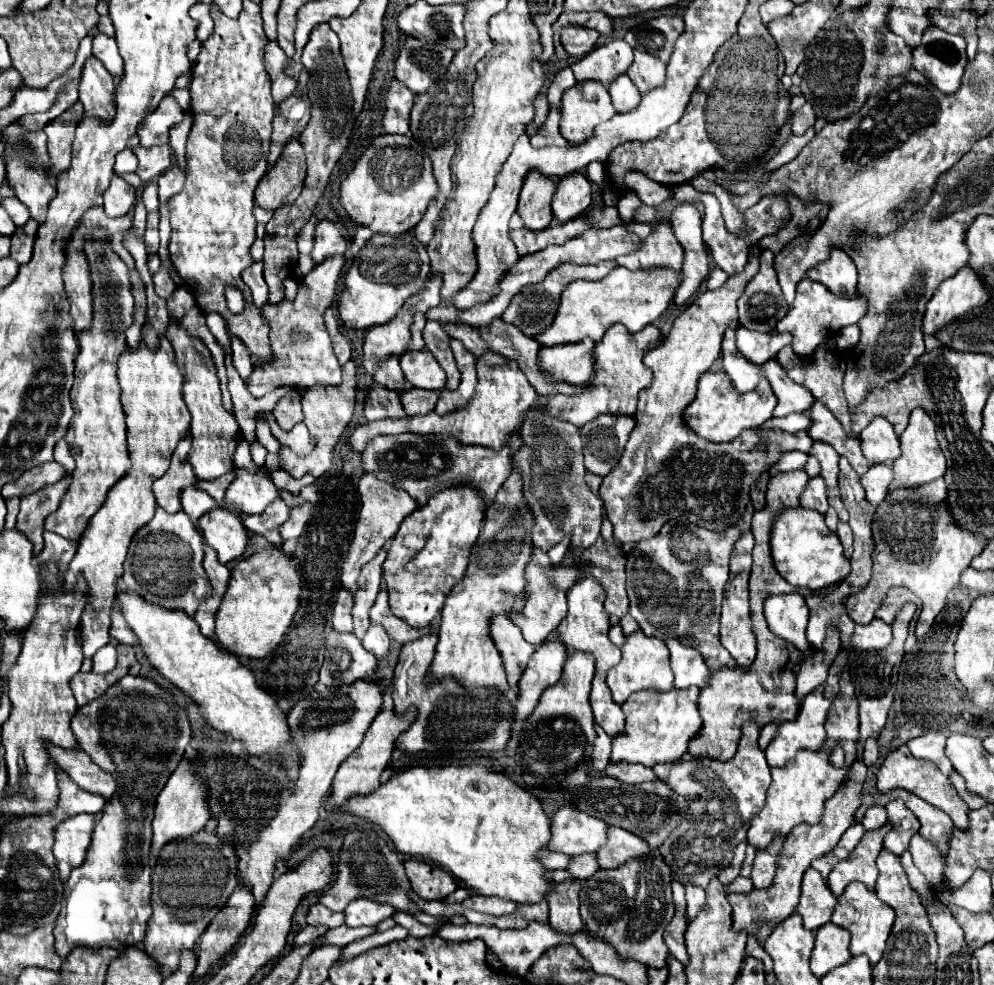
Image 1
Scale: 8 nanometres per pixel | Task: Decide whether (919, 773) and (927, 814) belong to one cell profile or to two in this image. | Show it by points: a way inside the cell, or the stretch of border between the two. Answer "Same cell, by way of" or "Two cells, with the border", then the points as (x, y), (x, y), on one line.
Two cells, with the border (902, 788), (912, 792), (918, 798), (926, 800), (932, 806), (940, 808), (940, 810), (947, 814)

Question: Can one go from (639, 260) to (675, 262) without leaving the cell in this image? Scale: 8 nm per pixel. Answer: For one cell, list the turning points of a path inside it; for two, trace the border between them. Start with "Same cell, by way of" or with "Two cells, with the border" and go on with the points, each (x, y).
Same cell, by way of (657, 257)

